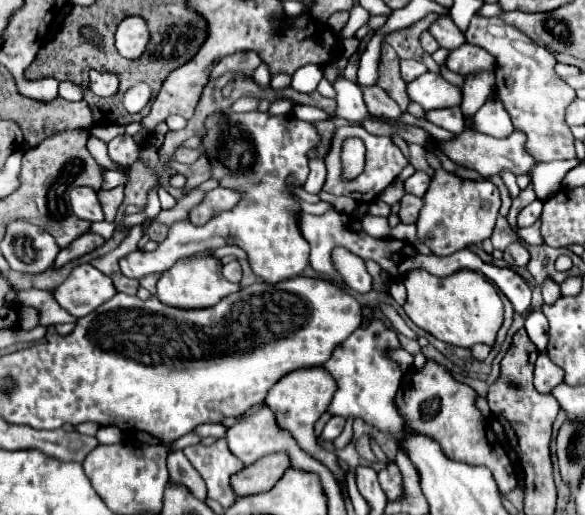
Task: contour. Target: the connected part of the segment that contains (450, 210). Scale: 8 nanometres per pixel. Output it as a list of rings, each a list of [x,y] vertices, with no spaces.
[[[429,150],[427,160],[435,168],[435,176],[431,180],[427,194],[423,196],[425,206],[417,220],[417,236],[423,240],[423,244],[437,256],[449,256],[457,250],[477,246],[485,238],[491,238],[495,218],[501,206],[499,190],[489,180],[483,182],[461,180],[459,176],[441,170],[440,160]]]

